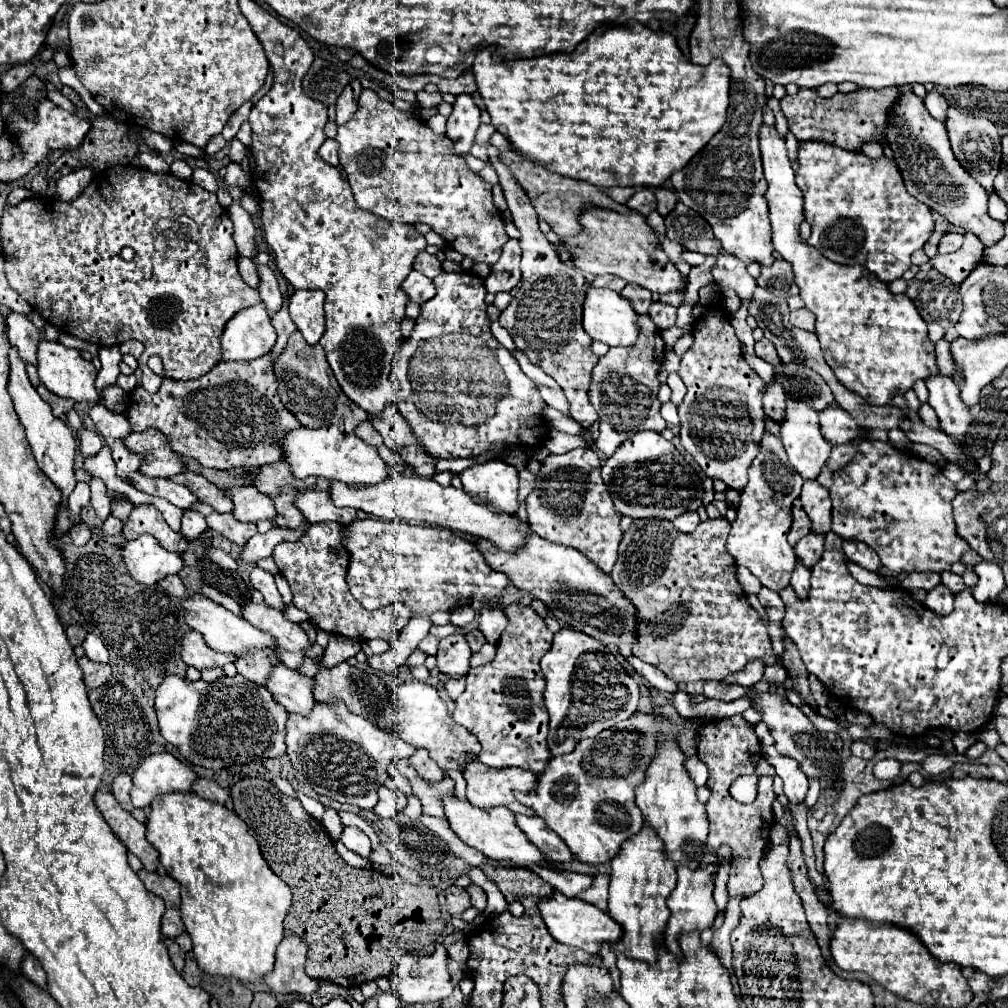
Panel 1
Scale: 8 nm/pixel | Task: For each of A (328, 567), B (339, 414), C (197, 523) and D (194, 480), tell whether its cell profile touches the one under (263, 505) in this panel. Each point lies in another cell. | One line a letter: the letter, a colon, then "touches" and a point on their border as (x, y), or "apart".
A: apart
B: apart
C: apart
D: touches (231, 500)

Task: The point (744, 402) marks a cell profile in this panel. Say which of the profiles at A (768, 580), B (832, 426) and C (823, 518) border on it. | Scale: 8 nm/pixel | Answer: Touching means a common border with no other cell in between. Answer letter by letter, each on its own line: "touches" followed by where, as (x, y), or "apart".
A: touches (751, 461)
B: apart
C: apart

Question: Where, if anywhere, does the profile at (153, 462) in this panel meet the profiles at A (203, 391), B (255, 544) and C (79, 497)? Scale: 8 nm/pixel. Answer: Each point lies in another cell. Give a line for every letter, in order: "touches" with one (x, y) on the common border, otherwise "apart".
A: touches (165, 435)
B: apart
C: apart

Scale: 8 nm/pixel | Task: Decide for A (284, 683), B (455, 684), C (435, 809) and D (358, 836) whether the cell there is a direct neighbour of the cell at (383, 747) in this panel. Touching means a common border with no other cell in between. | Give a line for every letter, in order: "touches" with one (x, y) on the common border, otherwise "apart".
A: touches (303, 715)
B: apart
C: touches (397, 759)
D: apart

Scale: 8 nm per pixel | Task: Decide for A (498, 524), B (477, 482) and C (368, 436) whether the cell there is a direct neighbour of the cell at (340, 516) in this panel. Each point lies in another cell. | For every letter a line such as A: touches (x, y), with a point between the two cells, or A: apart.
A: touches (338, 505)
B: apart
C: apart

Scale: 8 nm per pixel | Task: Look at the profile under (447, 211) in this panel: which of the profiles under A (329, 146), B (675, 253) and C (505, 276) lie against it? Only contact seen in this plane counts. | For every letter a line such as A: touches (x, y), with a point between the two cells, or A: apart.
A: touches (337, 151)
B: apart
C: touches (501, 252)

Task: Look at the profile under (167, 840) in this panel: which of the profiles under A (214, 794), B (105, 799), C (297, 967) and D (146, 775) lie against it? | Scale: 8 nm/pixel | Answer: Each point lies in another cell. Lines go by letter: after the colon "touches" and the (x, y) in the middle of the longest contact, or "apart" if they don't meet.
A: touches (207, 799)
B: touches (151, 844)
C: touches (275, 957)
D: touches (170, 793)

